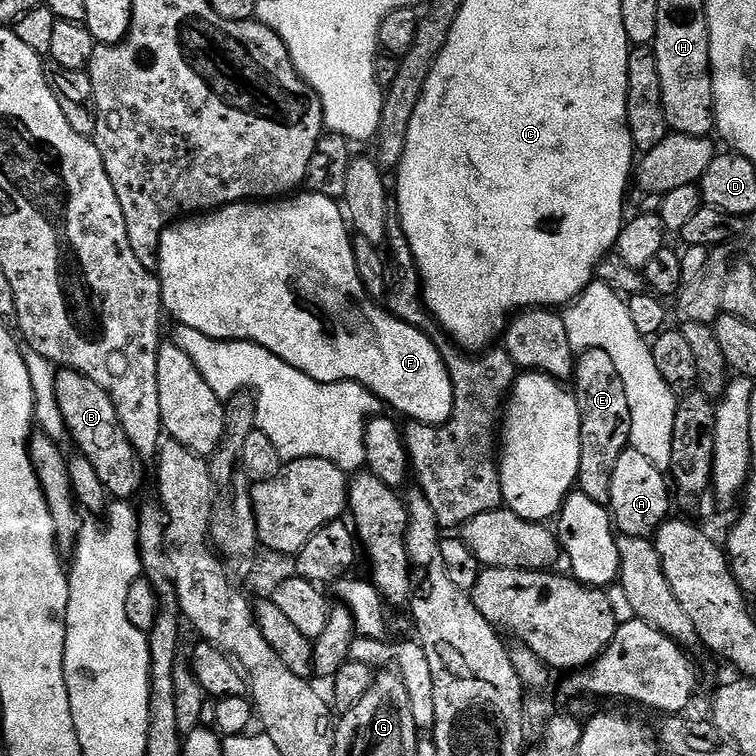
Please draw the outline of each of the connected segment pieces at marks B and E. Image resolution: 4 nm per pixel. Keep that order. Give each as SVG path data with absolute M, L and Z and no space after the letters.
M60 368L56 372L58 410L62 410L64 431L76 443L75 451L90 460L109 497L128 502L144 484L145 461L134 450L126 430L118 422L114 402L98 382L90 382L72 368Z
M586 350L579 353L574 360L574 395L578 402L580 415L580 437L582 438L582 458L580 459L579 491L586 493L594 502L605 506L610 502L610 478L614 478L614 465L629 447L628 435L630 426L630 402L626 402L626 386L622 386L622 378L618 378L618 370L606 350Z

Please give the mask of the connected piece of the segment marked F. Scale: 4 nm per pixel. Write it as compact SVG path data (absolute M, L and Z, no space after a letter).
M304 190L299 194L289 195L287 198L277 198L267 202L245 202L242 204L228 204L225 208L214 208L211 212L193 214L187 218L181 218L162 234L160 239L160 263L158 275L160 277L160 298L163 307L177 321L177 325L185 328L193 328L202 334L206 334L215 340L249 340L251 344L262 346L270 350L282 362L294 366L294 370L306 373L323 384L337 384L339 380L355 380L357 384L371 390L385 405L393 408L393 413L401 412L408 416L409 421L418 424L442 425L452 417L454 406L454 390L450 382L450 374L430 338L419 327L407 324L396 316L387 312L387 307L379 308L377 301L369 296L358 278L358 266L354 262L354 250L352 249L353 233L342 211L341 205L335 200L326 198L322 194Z

